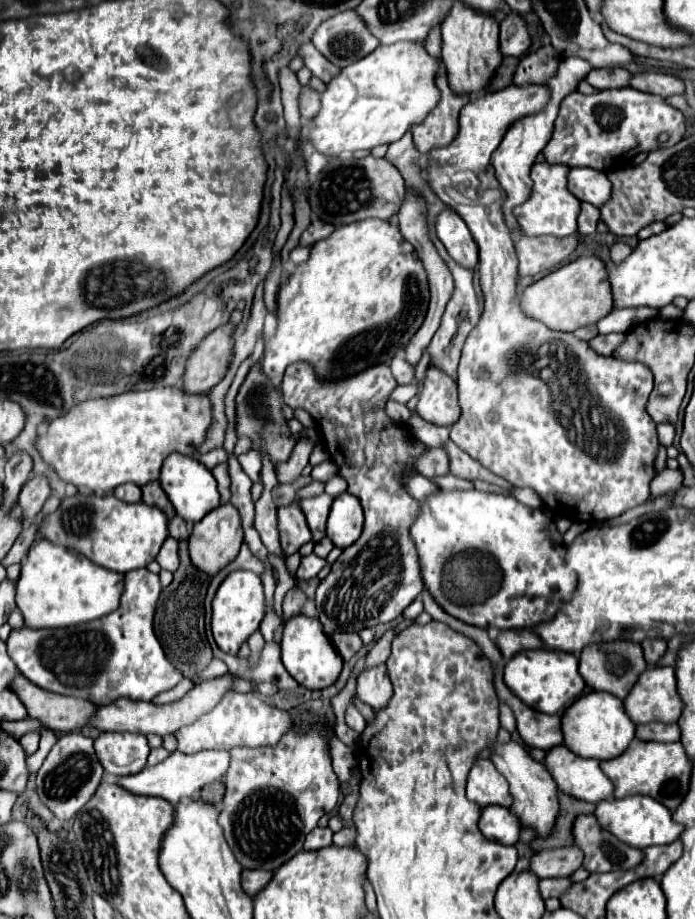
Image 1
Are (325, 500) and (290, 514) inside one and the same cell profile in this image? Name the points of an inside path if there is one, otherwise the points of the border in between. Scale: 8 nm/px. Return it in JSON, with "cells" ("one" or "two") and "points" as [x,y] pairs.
{"cells":"two","points":[[300,500],[300,506],[302,507],[303,513],[305,514],[309,529],[311,530],[312,541]]}

